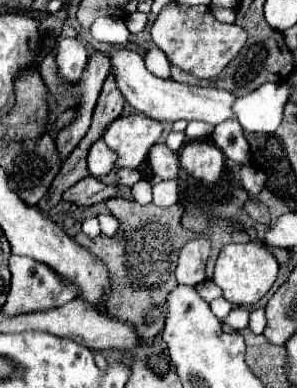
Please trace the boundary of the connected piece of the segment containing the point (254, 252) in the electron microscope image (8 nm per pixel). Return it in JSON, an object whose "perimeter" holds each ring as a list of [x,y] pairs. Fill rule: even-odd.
{"perimeter":[[[247,242],[247,244],[227,244],[221,250],[211,280],[223,290],[223,298],[233,306],[251,306],[269,292],[269,288],[277,280],[277,274],[279,266],[271,252],[257,242]]]}

